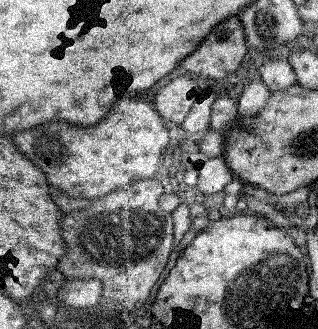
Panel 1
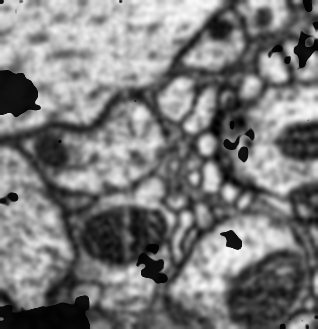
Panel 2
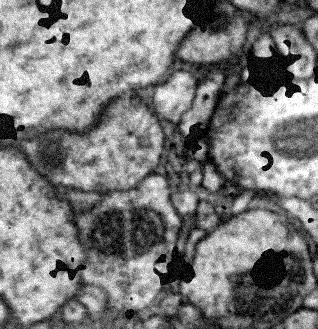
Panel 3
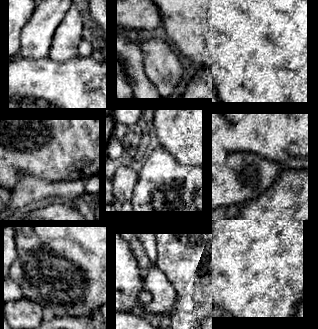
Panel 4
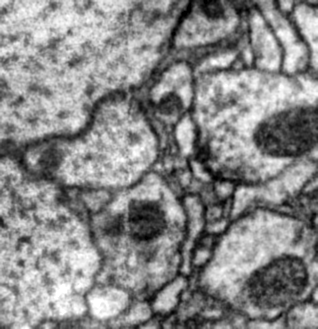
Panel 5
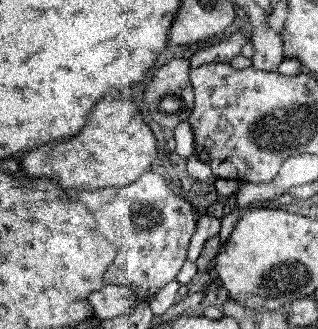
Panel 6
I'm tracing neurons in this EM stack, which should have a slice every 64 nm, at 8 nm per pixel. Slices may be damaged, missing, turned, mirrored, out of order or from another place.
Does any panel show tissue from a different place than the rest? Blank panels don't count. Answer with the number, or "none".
none

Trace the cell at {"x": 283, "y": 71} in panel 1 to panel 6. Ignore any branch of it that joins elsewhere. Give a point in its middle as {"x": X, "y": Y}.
{"x": 268, "y": 47}

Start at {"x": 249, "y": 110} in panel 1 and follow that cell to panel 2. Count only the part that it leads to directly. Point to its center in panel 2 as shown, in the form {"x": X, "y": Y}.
{"x": 251, "y": 90}

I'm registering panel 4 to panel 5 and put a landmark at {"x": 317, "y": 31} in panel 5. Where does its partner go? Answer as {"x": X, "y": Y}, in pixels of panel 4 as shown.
{"x": 15, "y": 14}

